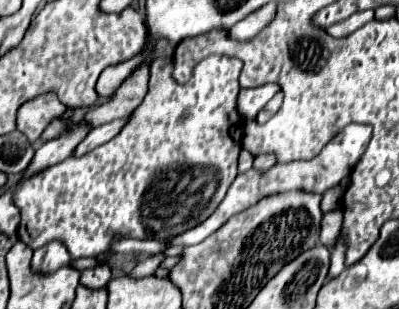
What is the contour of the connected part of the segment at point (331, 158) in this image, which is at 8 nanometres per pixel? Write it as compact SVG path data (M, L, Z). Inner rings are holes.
M351 123L347 125L339 135L335 135L327 147L323 147L323 151L313 157L311 161L293 161L293 163L275 163L267 173L259 173L255 169L249 169L247 173L239 175L235 179L235 183L231 185L227 197L223 199L223 203L215 209L215 213L205 219L199 227L185 231L185 235L177 235L175 239L171 239L173 245L197 245L203 239L207 239L215 229L219 229L229 217L245 211L247 207L255 205L259 199L271 195L271 193L283 193L283 191L293 191L293 189L305 189L305 191L315 191L315 193L325 193L327 189L339 185L343 179L347 179L353 171L353 167L359 163L359 159L363 157L367 145L371 141L371 127L369 125L359 125L359 123Z

